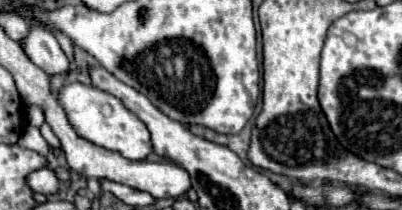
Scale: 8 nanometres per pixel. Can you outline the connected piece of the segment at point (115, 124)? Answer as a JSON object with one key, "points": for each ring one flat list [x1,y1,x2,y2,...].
{"points":[[70,82,58,92,58,104,64,108,66,118,76,134,84,140,108,150,118,150,126,158,146,158,152,152,150,134,146,134,142,120,130,114,130,110,126,110,122,102,118,102,118,98,114,98,112,94,106,94,96,86,86,86,82,82]]}

